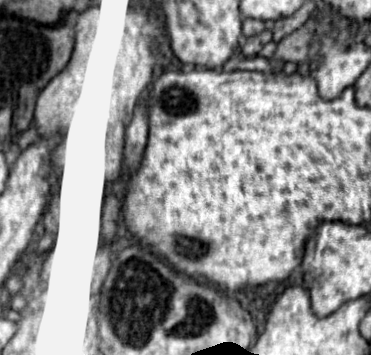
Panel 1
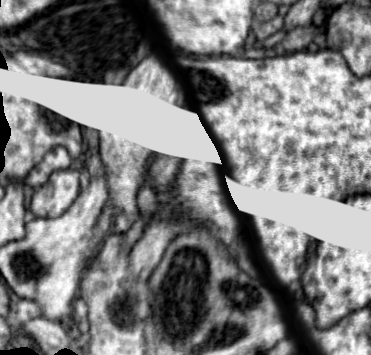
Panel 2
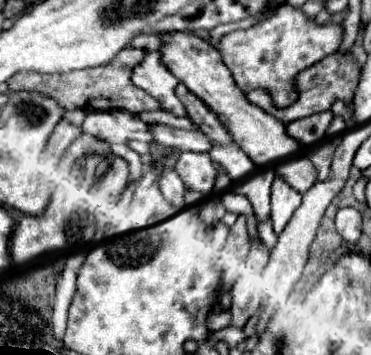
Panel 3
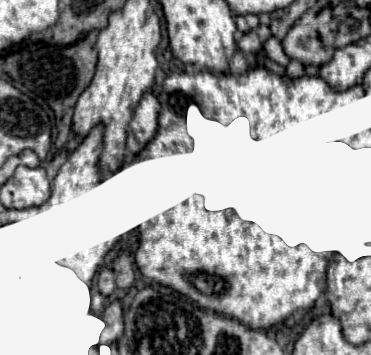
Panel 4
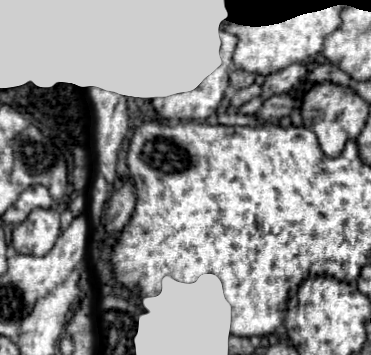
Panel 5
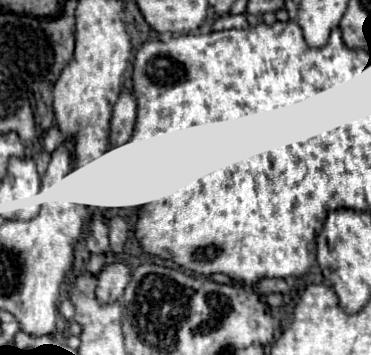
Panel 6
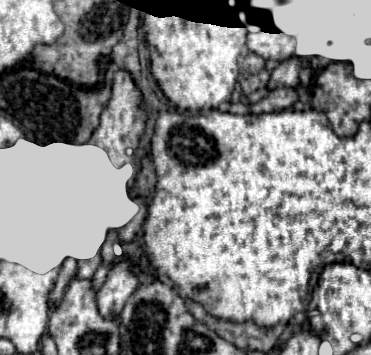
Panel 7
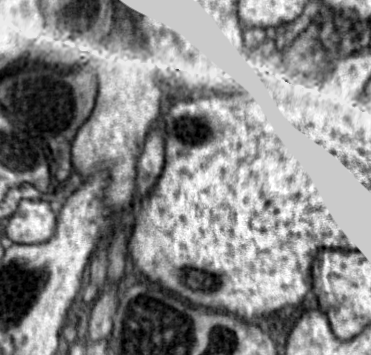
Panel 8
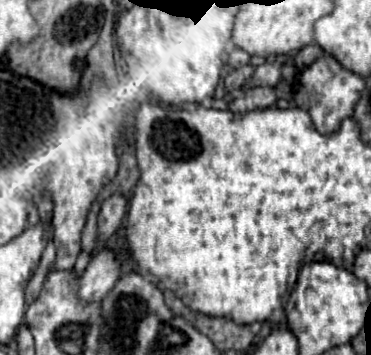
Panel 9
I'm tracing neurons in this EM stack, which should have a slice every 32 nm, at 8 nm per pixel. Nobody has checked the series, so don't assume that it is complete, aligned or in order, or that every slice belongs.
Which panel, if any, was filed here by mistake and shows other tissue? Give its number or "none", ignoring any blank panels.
3

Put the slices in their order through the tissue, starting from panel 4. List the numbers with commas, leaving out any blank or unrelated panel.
4, 8, 1, 6, 5, 2, 7, 9

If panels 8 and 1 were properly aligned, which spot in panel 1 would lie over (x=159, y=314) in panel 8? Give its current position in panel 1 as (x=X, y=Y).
(x=146, y=276)

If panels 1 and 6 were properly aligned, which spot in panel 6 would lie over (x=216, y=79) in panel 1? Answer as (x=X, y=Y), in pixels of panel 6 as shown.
(x=198, y=44)

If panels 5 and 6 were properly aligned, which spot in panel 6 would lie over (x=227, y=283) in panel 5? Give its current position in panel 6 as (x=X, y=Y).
(x=254, y=228)

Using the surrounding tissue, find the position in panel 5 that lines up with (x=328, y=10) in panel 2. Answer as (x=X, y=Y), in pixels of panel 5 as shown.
(x=306, y=85)

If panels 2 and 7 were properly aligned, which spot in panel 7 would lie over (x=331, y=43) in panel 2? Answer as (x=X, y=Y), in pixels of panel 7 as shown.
(x=317, y=104)

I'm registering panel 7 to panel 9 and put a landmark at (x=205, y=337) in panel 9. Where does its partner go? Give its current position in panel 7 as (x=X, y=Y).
(x=228, y=341)

